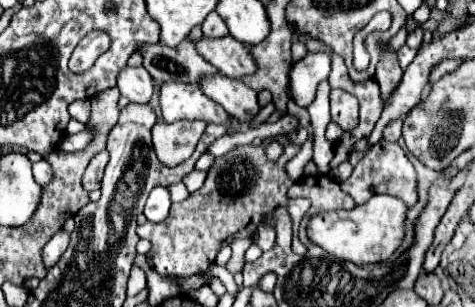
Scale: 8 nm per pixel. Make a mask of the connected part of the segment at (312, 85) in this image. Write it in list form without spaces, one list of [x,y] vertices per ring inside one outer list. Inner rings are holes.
[[[308,53],[290,71],[290,87],[298,107],[312,105],[320,81],[328,79],[332,59],[326,53]]]

